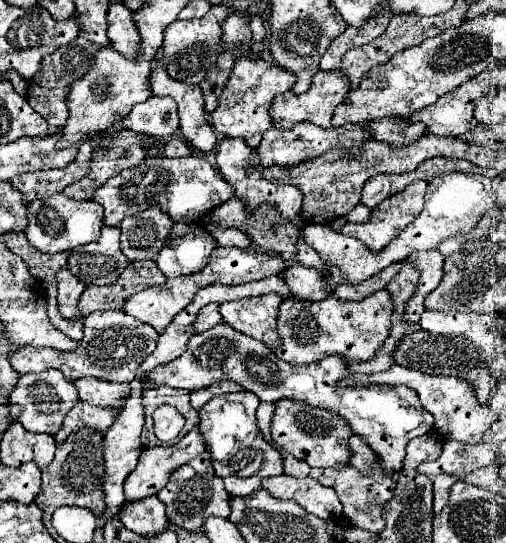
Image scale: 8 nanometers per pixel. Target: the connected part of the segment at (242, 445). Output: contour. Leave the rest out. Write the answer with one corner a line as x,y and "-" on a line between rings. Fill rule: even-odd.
248,390
230,392
224,396
216,396
202,410
198,410
202,430
202,438
206,442
206,450
212,454
212,466
216,474
224,480
224,486
230,496
246,498
254,490
260,488
260,476
256,474
282,474
282,458
276,448
272,448
256,426
256,408
260,400
256,394

